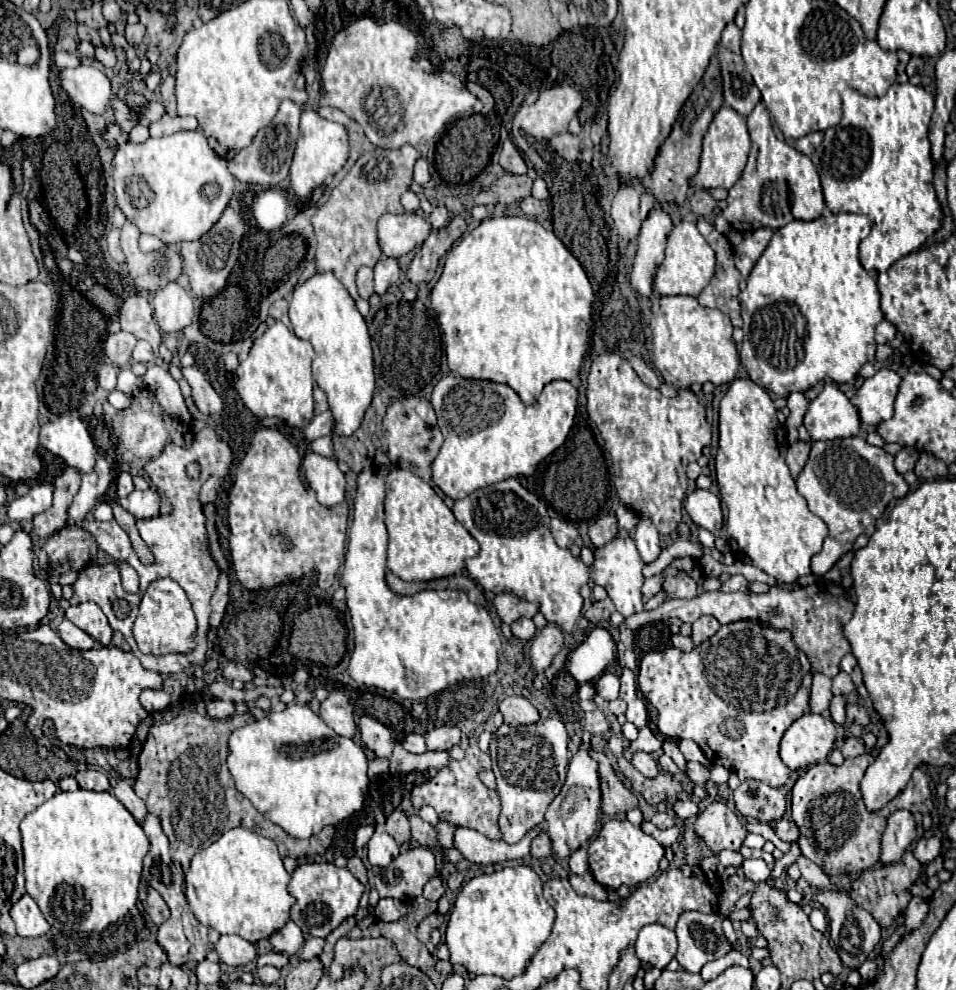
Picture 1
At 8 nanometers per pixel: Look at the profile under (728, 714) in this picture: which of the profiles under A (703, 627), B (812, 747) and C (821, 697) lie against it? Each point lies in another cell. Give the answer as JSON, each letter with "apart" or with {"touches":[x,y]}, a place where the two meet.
{"A":{"touches":[711,636]},"B":{"touches":[780,741]},"C":{"touches":[809,692]}}

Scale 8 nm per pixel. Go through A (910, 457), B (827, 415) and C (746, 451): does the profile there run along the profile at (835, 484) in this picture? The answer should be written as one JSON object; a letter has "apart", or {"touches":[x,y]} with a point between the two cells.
{"A":{"touches":[895,468]},"B":{"touches":[837,438]},"C":{"touches":[814,514]}}

